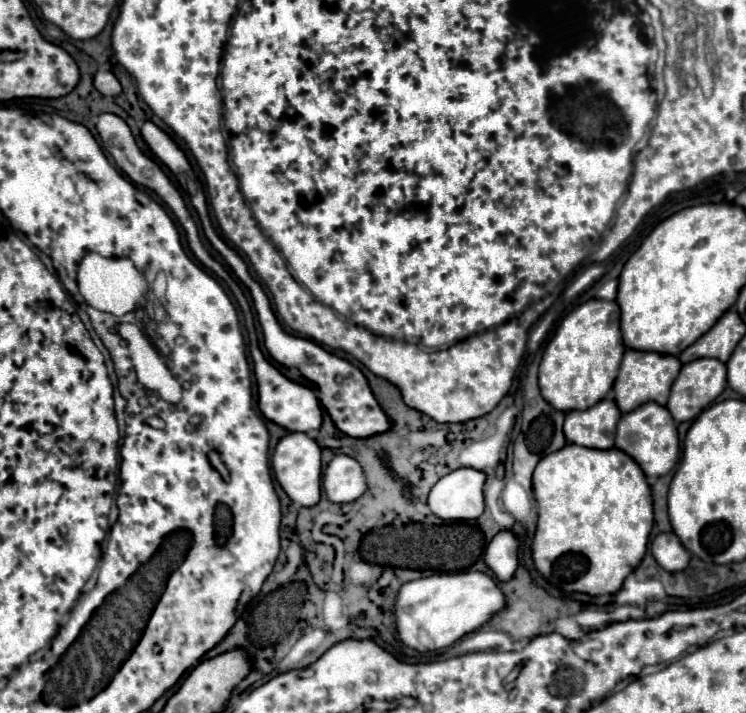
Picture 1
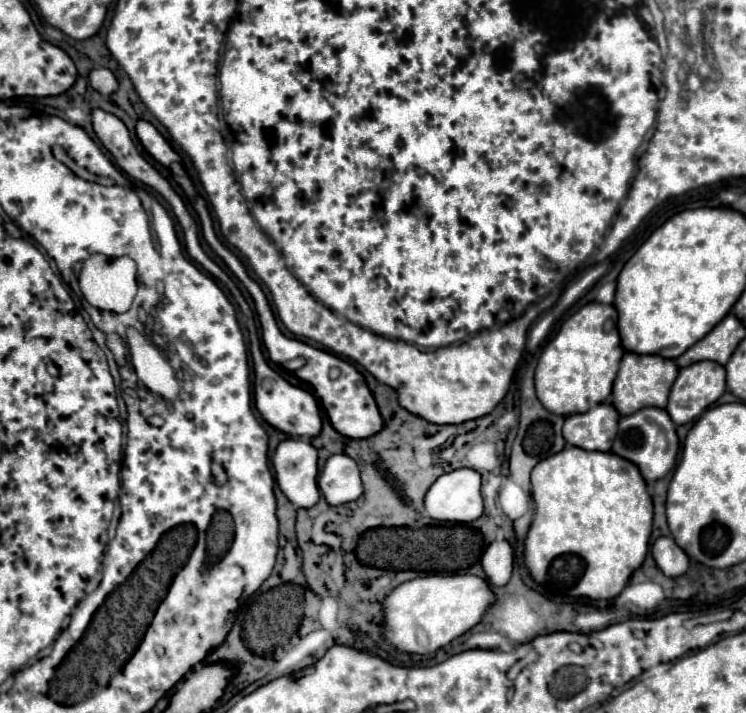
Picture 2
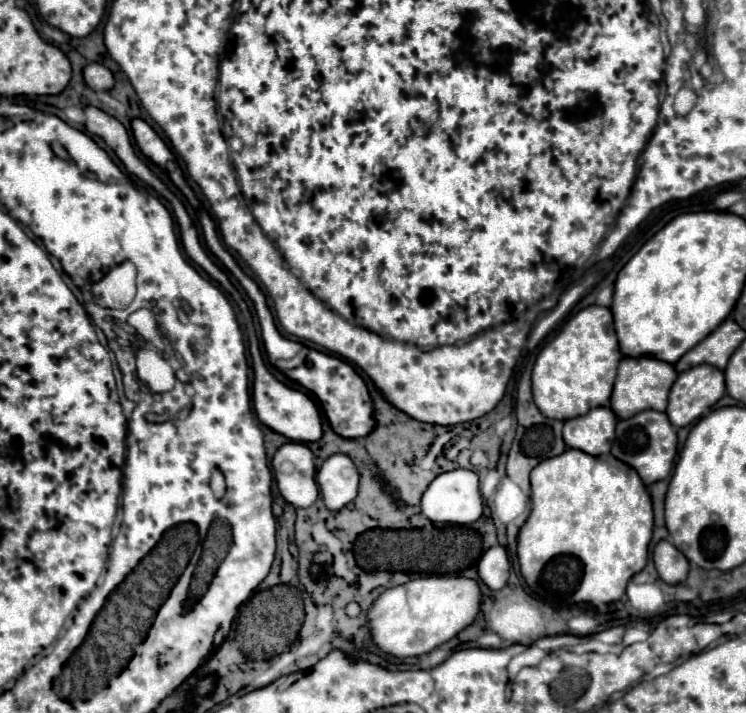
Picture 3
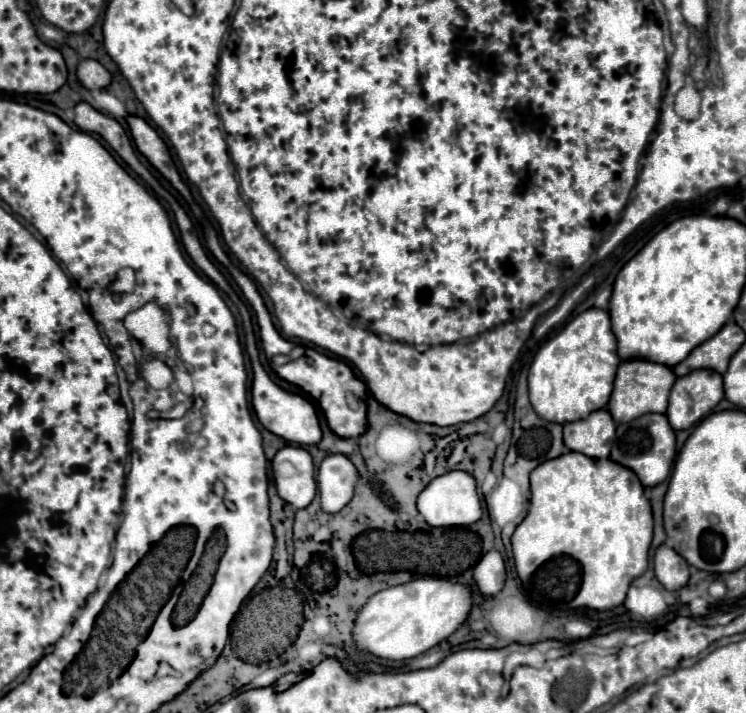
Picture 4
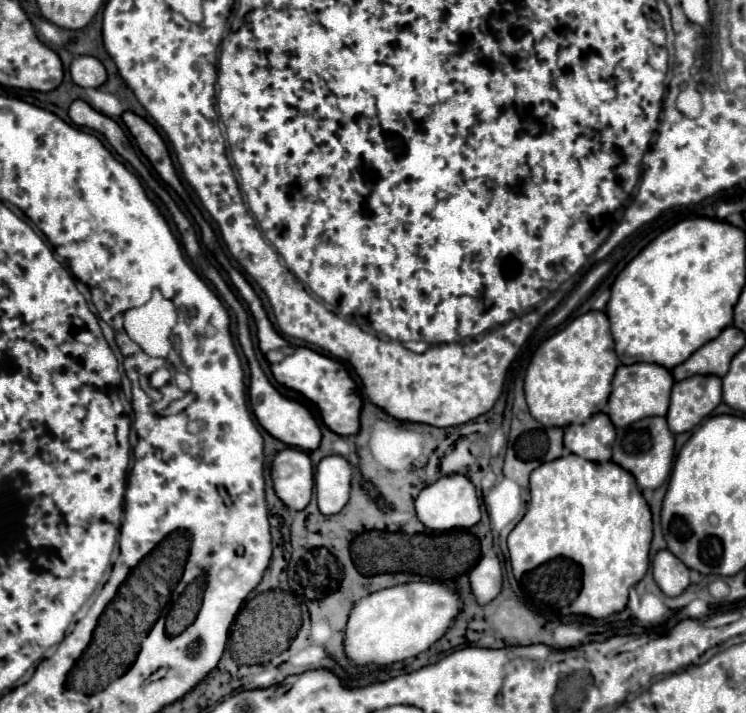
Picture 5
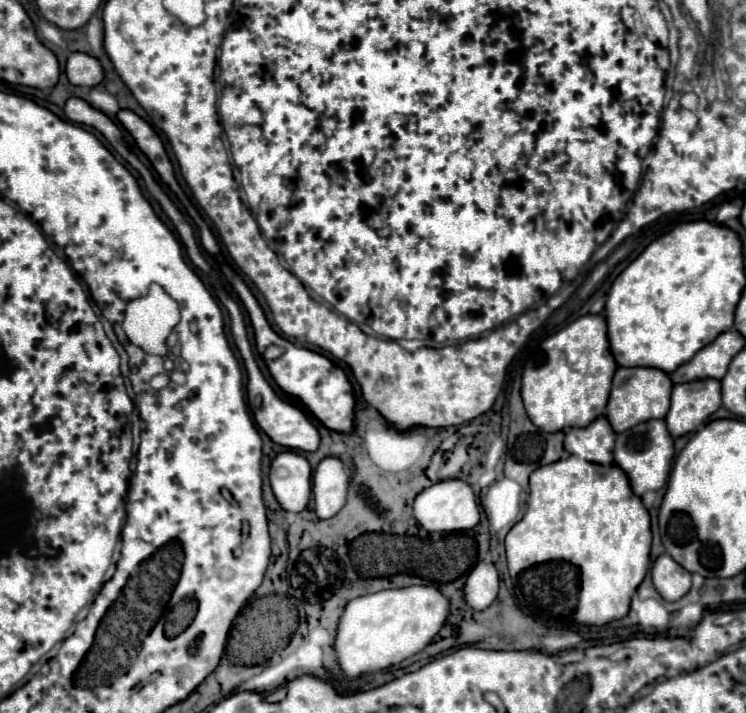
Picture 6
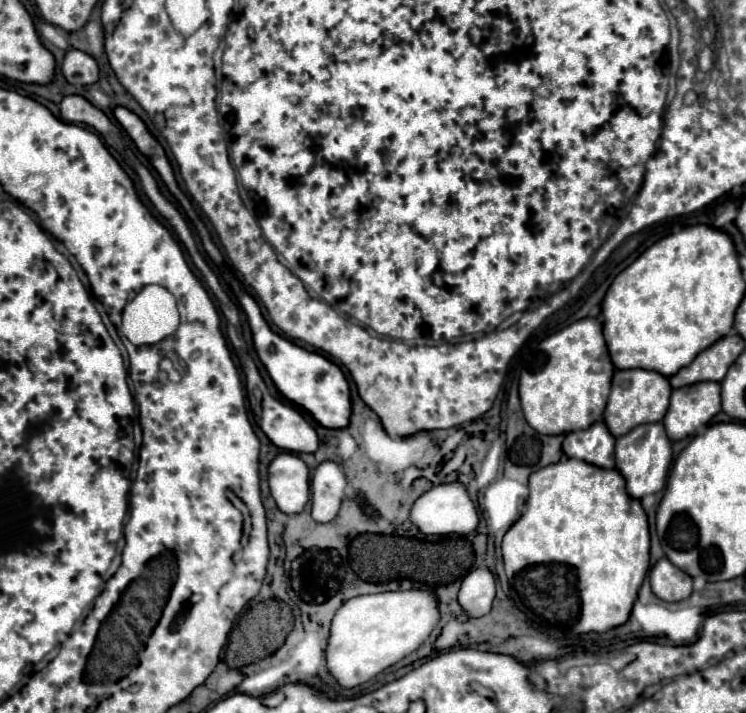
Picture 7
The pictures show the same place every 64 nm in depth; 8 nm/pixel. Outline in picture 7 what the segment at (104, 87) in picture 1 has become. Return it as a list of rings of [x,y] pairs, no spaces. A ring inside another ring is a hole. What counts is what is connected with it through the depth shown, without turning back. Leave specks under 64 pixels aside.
[[[68,50],[62,60],[62,74],[70,84],[94,84],[98,80],[98,64],[86,52]]]

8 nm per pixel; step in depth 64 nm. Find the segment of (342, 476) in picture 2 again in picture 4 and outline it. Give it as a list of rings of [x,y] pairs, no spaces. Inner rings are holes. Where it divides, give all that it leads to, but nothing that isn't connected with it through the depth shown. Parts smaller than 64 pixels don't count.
[[[342,454],[326,456],[316,476],[322,510],[328,514],[340,512],[352,500],[356,480],[358,472],[346,456]]]

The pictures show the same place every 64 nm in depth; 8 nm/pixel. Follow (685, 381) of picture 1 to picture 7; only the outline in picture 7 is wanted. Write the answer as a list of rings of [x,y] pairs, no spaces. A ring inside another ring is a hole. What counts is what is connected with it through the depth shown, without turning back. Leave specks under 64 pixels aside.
[[[700,382],[672,392],[670,408],[662,420],[672,442],[696,434],[720,412],[720,384]]]

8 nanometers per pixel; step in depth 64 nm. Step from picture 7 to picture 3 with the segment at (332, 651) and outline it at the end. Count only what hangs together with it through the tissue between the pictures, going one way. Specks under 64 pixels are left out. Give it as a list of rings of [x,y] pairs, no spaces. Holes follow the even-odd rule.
[[[422,576],[402,586],[388,588],[370,606],[366,620],[374,644],[396,658],[420,656],[448,642],[474,622],[482,592],[476,580],[462,576]]]

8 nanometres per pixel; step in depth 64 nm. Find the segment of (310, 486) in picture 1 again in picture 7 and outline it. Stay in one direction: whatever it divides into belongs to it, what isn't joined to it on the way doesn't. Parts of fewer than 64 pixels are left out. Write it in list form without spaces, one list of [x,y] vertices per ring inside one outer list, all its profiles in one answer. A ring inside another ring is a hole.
[[[278,454],[268,466],[270,494],[284,514],[298,514],[310,498],[310,472],[296,454]]]

